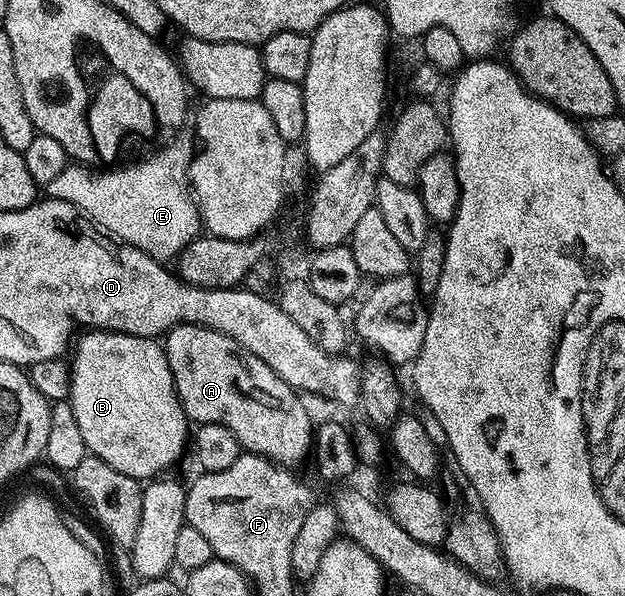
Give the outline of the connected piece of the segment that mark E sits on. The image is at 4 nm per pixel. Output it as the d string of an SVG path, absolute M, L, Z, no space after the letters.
M181 134L154 151L157 152L154 156L130 168L94 170L89 166L67 166L59 178L47 185L47 196L50 200L71 202L71 206L78 208L83 216L92 220L102 233L108 234L114 241L130 244L151 258L169 262L197 239L202 227L189 181L189 164L194 151L194 141Z

